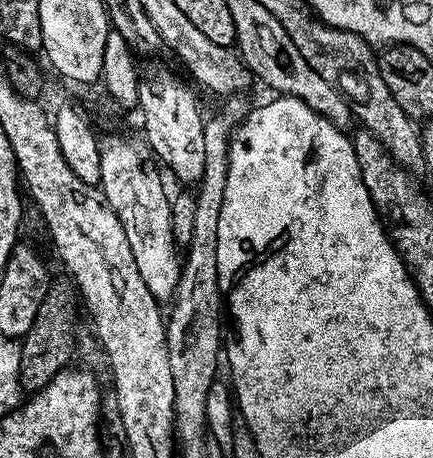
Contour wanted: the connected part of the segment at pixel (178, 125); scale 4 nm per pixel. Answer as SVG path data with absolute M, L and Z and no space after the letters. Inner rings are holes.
M150 68L143 71L139 79L139 100L137 111L142 111L144 139L150 145L151 153L159 156L170 167L170 172L186 186L199 183L204 174L204 115L198 109L198 100L194 92L178 76L173 76L166 68Z

